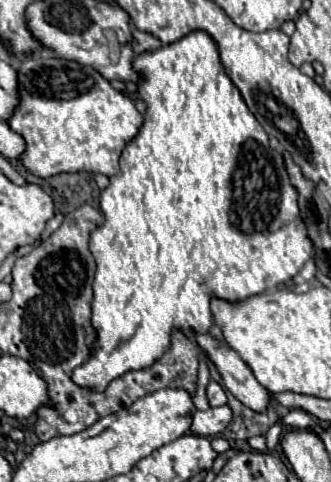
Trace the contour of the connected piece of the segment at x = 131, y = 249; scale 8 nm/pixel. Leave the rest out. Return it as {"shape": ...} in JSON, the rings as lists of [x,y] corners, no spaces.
{"shape":[[[192,31],[170,45],[162,45],[156,51],[136,55],[132,61],[132,67],[142,77],[138,79],[138,95],[146,103],[146,113],[138,135],[124,147],[120,155],[120,173],[110,177],[110,185],[100,195],[104,225],[92,231],[90,235],[90,251],[98,263],[98,275],[94,279],[94,303],[92,303],[92,325],[98,331],[98,339],[94,343],[92,357],[84,365],[76,367],[72,375],[74,383],[94,391],[102,391],[112,379],[124,375],[130,369],[150,367],[156,359],[162,357],[164,351],[168,351],[170,331],[174,327],[180,331],[194,329],[198,333],[206,333],[212,325],[210,297],[220,297],[226,301],[242,301],[250,295],[272,291],[282,283],[286,283],[288,279],[292,279],[312,257],[312,241],[298,213],[298,191],[294,189],[294,185],[290,185],[290,177],[286,173],[282,153],[270,147],[270,139],[266,131],[250,113],[240,91],[234,87],[234,83],[222,69],[216,41],[206,31]]]}

